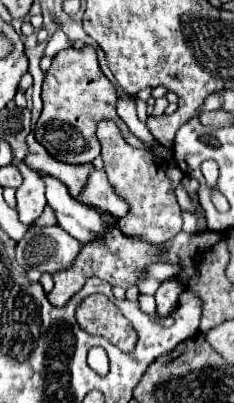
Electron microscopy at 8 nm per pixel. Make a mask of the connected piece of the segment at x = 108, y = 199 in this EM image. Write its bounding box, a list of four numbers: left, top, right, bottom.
[80,170,128,218]

